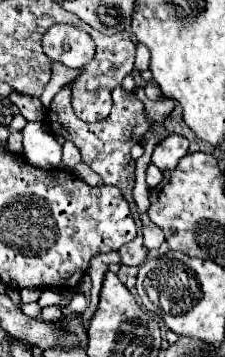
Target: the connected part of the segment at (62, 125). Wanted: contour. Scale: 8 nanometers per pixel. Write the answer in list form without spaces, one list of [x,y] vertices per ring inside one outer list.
[[[63,86],[63,90],[59,90],[59,94],[53,98],[51,102],[51,108],[47,112],[47,126],[51,128],[53,134],[61,134],[65,136],[67,140],[73,140],[75,144],[81,144],[77,146],[81,150],[81,156],[83,156],[83,162],[95,170],[99,176],[101,176],[101,182],[103,184],[111,184],[111,186],[117,186],[121,192],[123,192],[123,198],[129,202],[129,208],[131,208],[131,214],[137,222],[137,236],[135,240],[131,240],[127,246],[121,246],[117,252],[121,256],[121,264],[127,264],[127,266],[141,266],[149,254],[149,250],[145,248],[143,244],[143,236],[141,236],[141,220],[139,220],[139,212],[137,212],[137,206],[133,202],[133,186],[135,186],[135,160],[131,158],[129,154],[129,148],[141,140],[141,136],[149,130],[149,120],[147,120],[147,112],[145,112],[145,104],[133,94],[133,92],[127,92],[123,90],[121,86],[118,86],[112,91],[113,107],[111,114],[103,120],[103,122],[95,122],[95,124],[87,124],[87,122],[81,122],[77,118],[77,114],[71,110],[71,88],[69,86]]]

